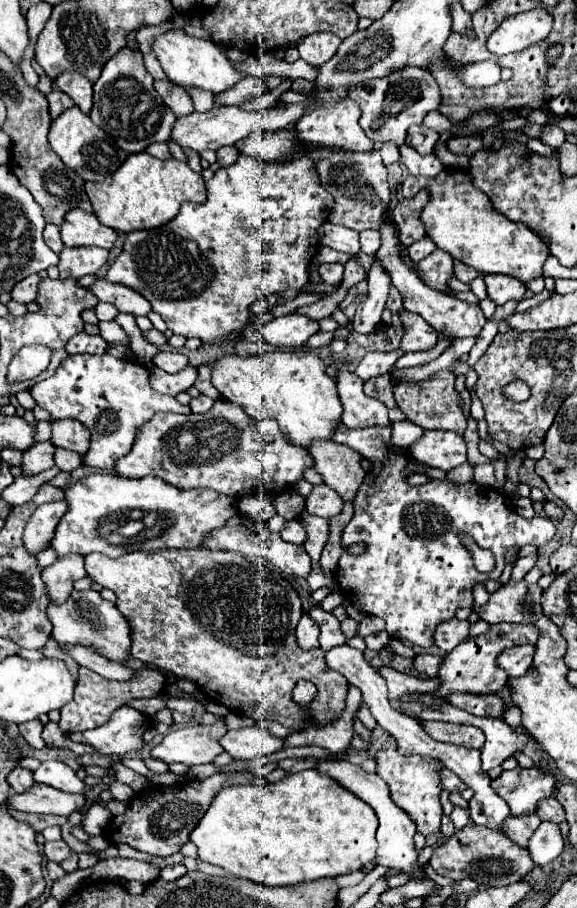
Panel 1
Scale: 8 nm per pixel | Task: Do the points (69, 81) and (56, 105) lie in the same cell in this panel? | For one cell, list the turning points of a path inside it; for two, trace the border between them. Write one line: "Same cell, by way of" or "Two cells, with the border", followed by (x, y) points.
Two cells, with the border (54, 88), (60, 89), (62, 90), (62, 92), (65, 92), (68, 96), (70, 96), (70, 98), (74, 101), (75, 105)

